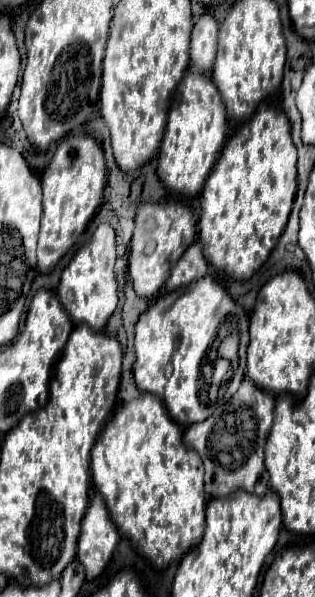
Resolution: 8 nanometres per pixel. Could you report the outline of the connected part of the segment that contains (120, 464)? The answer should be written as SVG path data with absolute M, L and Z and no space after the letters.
M140 394L132 402L124 402L112 412L92 448L90 468L92 482L102 494L114 524L154 566L166 568L172 560L180 560L184 552L202 540L206 508L202 460L192 448L186 448L180 424L166 412L166 406L162 400L158 400L158 396Z

